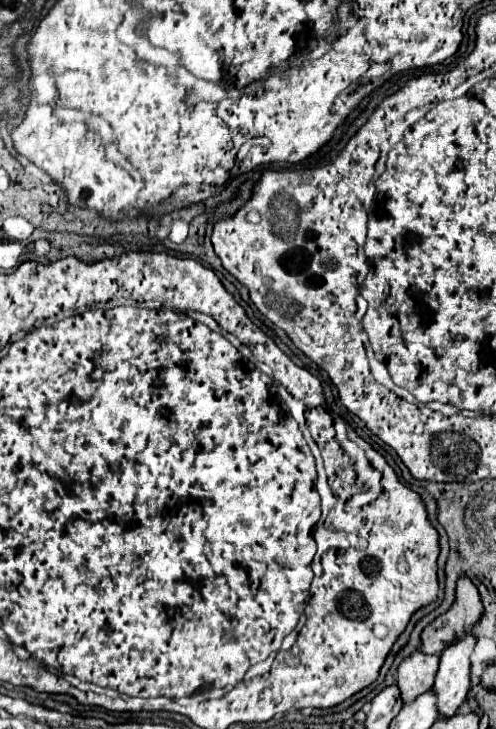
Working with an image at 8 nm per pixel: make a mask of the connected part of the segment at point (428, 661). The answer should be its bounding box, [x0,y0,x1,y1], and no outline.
[397,648,439,702]

